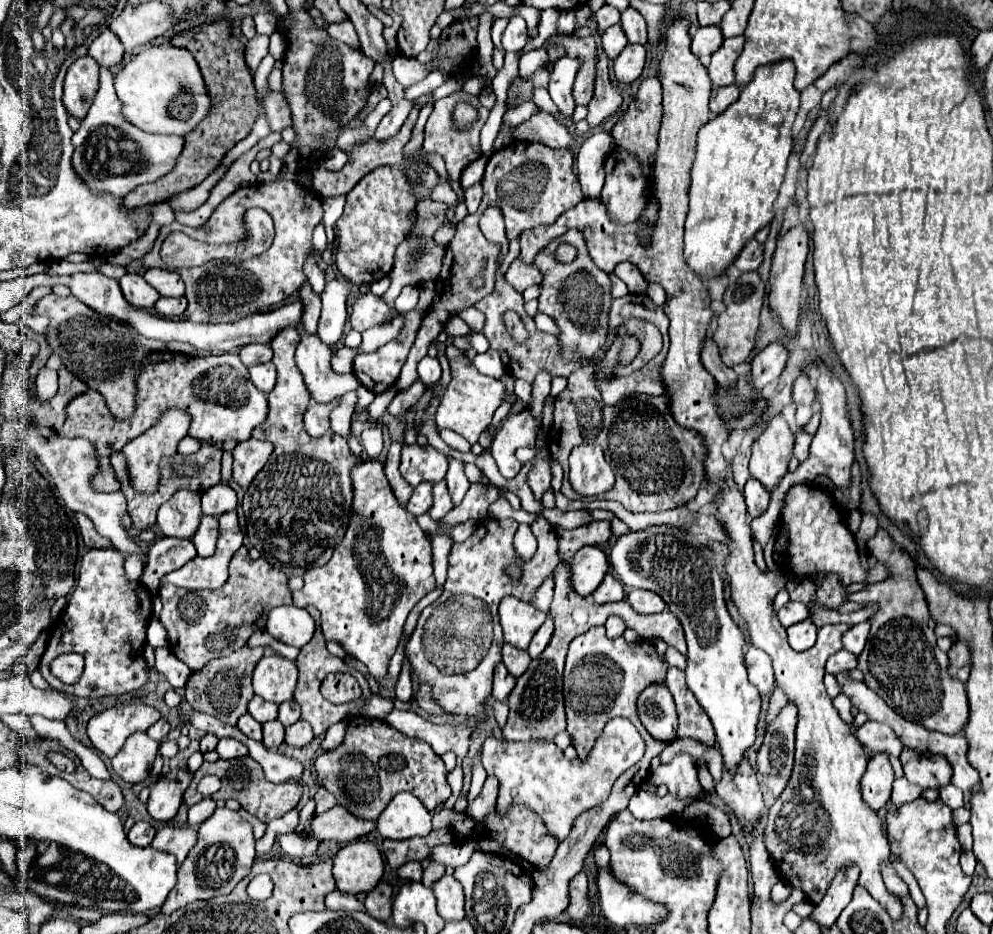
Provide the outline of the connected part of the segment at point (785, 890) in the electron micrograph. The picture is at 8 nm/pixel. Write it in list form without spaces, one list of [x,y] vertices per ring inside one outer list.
[[[779,881],[779,883],[771,889],[771,901],[773,901],[773,903],[781,903],[781,901],[785,901],[785,899],[789,897],[789,893],[791,893],[791,887],[789,887],[787,883]]]

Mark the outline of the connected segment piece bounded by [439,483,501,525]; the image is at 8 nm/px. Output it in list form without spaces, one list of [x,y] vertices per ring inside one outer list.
[[[473,483],[473,485],[469,487],[465,499],[463,499],[463,505],[457,507],[457,509],[453,509],[453,511],[449,511],[449,515],[443,517],[443,521],[441,521],[439,525],[443,525],[443,523],[455,523],[455,525],[457,525],[457,523],[463,523],[463,521],[467,521],[467,519],[483,519],[483,517],[487,515],[489,505],[495,503],[499,497],[501,497],[501,489],[499,489],[499,487],[495,487],[495,485],[491,485],[491,483]]]

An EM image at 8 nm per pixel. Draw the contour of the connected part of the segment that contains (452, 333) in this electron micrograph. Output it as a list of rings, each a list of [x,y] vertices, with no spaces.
[[[451,317],[449,319],[449,323],[445,325],[445,333],[449,335],[449,337],[461,337],[461,335],[467,335],[471,329],[467,327],[467,323],[463,321],[463,319],[459,319],[459,317]]]

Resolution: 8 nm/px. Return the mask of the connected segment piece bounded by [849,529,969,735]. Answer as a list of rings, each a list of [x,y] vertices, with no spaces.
[[[883,529],[867,543],[867,549],[877,563],[885,565],[889,577],[849,595],[849,601],[861,603],[863,607],[877,605],[875,615],[869,619],[871,631],[865,649],[857,657],[857,669],[865,675],[865,685],[869,685],[893,711],[931,731],[955,735],[963,729],[969,715],[965,687],[947,675],[947,655],[935,643],[935,623],[915,577],[915,563],[913,559],[909,563],[909,557]]]

